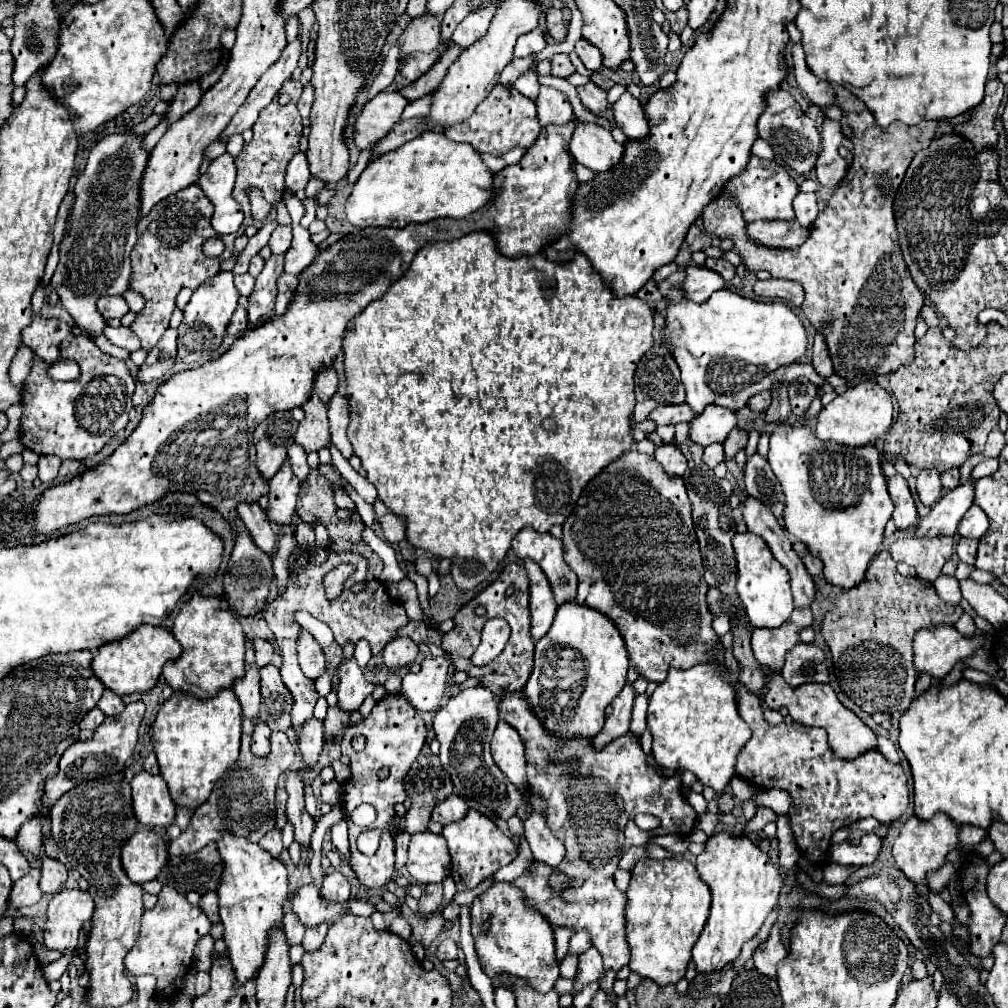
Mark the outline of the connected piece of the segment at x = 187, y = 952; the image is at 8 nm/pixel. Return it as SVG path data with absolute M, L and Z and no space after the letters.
M164 886L158 894L158 902L152 910L144 910L140 934L132 950L124 958L124 966L130 974L152 974L156 976L156 998L174 998L184 988L184 976L192 966L192 956L196 942L208 934L212 922L206 918L200 906L194 906L186 900L184 894L176 892L172 886Z

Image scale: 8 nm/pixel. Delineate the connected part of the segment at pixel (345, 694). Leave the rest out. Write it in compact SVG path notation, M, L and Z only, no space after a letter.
M342 660L340 664L340 688L338 688L338 708L344 712L356 712L364 698L370 696L374 684L370 684L356 660Z

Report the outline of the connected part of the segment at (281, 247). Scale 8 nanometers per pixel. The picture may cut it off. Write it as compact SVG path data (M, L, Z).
M276 226L268 244L272 248L272 254L284 254L290 248L290 242L292 242L292 228L290 226Z

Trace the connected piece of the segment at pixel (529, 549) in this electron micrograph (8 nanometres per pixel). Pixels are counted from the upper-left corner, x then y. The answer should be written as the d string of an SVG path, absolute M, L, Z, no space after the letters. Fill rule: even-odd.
M526 528L514 538L512 550L520 560L528 558L542 568L558 606L576 600L578 580L570 566L564 562L564 548L560 540L552 538L550 534L538 534L536 530Z

